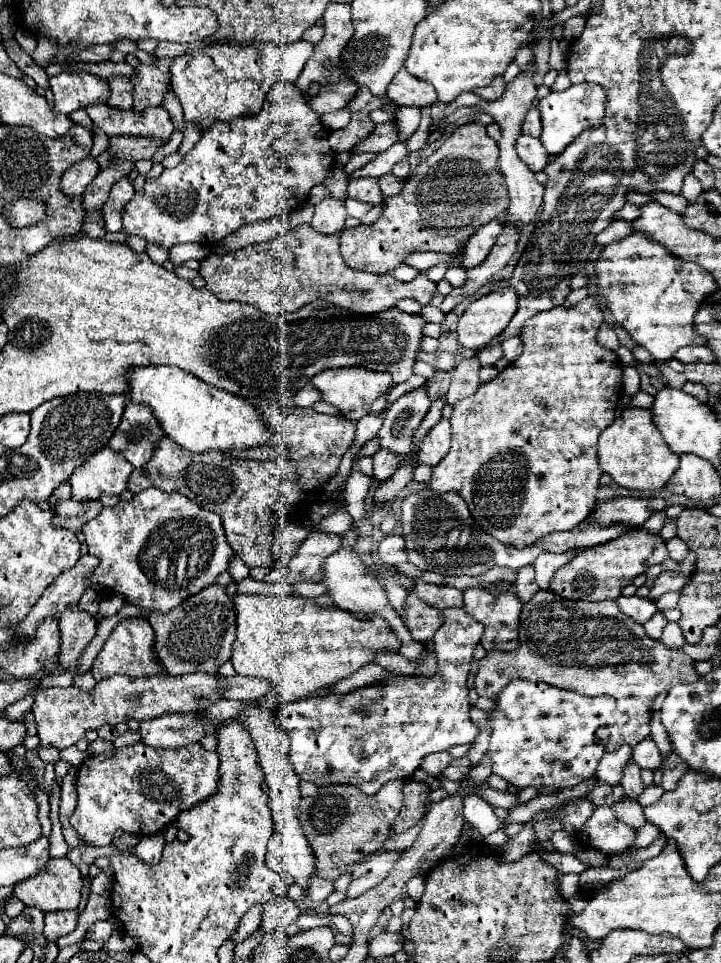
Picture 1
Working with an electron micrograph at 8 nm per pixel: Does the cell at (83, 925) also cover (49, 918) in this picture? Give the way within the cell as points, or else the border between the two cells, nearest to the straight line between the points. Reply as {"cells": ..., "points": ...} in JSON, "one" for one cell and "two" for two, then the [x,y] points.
{"cells":"two","points":[[57,943],[60,937],[67,935],[75,930],[78,924],[79,913]]}

